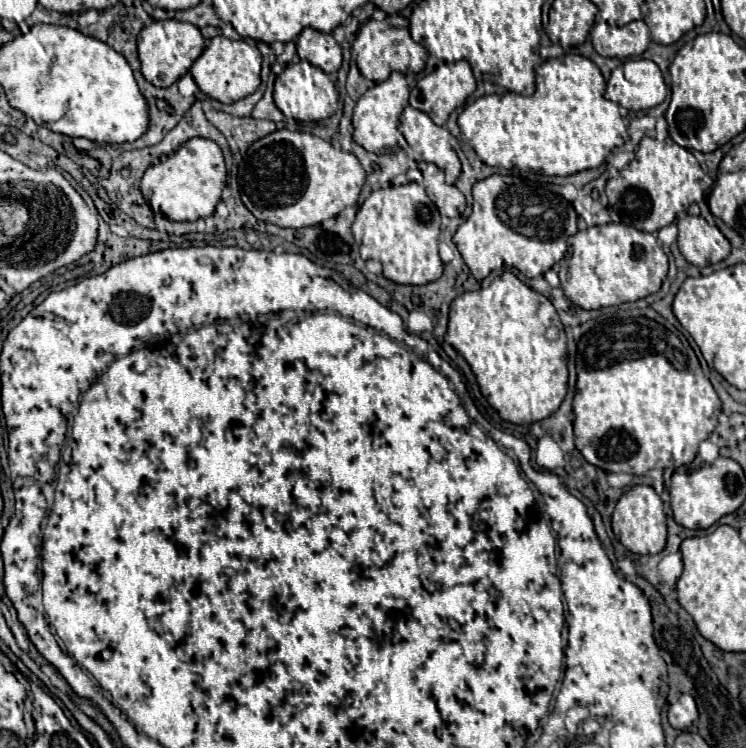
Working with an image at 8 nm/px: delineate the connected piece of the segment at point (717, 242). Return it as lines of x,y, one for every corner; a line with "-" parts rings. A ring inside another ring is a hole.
682,216
676,222
677,245
684,258
694,266
708,266
724,260
730,254
730,242
724,234
708,224
702,216

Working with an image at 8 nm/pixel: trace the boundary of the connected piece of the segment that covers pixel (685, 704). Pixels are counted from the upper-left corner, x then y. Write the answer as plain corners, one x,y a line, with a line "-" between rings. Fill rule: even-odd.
682,694
676,704
670,704
668,720
670,720
672,728
688,730
696,718
698,718
698,708
696,708
696,702
692,700
692,696

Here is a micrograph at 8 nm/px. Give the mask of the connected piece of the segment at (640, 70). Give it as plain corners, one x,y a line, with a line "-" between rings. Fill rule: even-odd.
628,60
612,71
604,96
627,110
648,110
667,94
660,68
652,60

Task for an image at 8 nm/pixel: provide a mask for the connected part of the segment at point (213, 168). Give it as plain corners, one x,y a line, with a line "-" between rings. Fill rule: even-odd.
192,138
162,162
152,164
144,172
140,190
154,212
162,212
170,220
198,220
214,212
224,184
226,166
218,144
206,138

